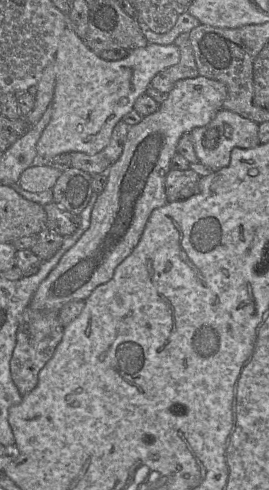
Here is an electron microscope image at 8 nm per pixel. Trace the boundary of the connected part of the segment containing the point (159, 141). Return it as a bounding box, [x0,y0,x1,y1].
[29,75,227,312]

